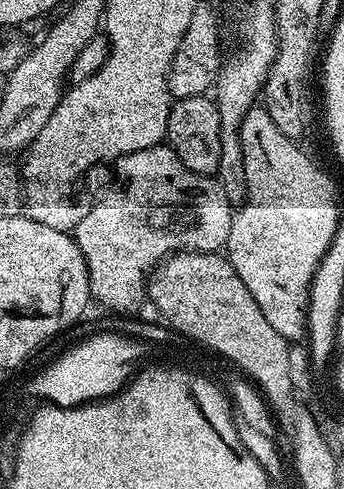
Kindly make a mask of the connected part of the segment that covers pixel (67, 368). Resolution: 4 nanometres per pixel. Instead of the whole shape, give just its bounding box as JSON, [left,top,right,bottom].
[27,333,147,408]

